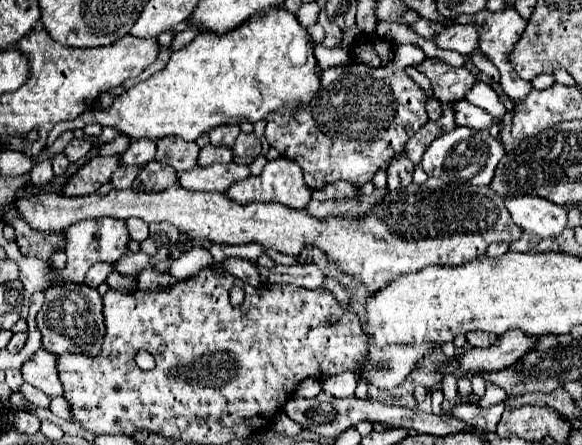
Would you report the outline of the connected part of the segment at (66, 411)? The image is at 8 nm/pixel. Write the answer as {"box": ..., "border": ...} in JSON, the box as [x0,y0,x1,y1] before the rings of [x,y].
{"box":[50,397,74,421],"border":[[[52,397],[52,405],[50,405],[50,411],[66,421],[74,421],[74,411],[72,407],[68,405],[68,401],[64,397]]]}

